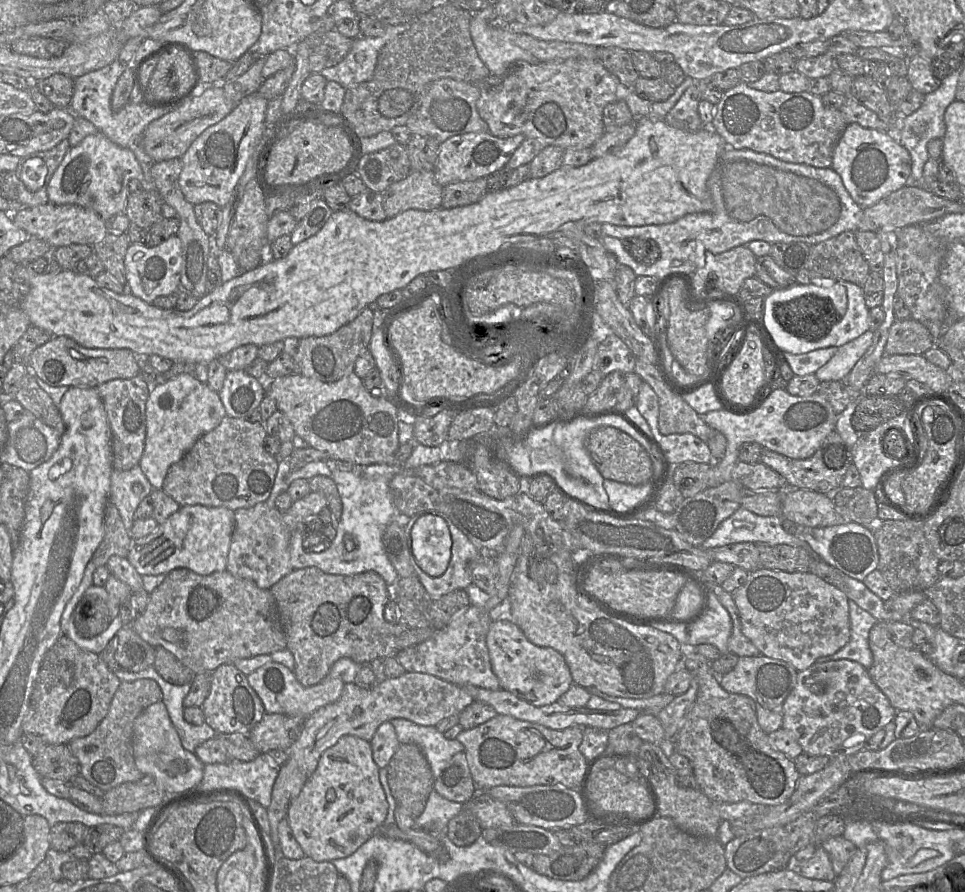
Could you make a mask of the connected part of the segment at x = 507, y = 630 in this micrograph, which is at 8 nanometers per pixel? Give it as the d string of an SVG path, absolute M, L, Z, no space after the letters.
M498 620L498 621L491 622L487 636L486 636L486 644L487 644L487 648L488 648L488 652L490 656L492 671L494 672L494 674L497 676L499 680L500 688L503 690L509 691L510 693L512 693L519 699L522 699L531 705L546 706L546 705L552 704L556 702L560 698L560 696L563 695L573 684L573 680L571 677L569 667L563 655L551 647L540 647L540 646L533 644L531 641L527 639L527 637L524 635L522 630L516 624L514 624L513 622L509 620Z

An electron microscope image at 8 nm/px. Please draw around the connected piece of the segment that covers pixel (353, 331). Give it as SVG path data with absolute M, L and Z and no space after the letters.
M365 307L351 322L343 325L334 333L326 336L310 336L301 338L294 356L294 374L314 378L322 382L335 382L354 372L355 361L363 350L368 349L372 335L373 311Z

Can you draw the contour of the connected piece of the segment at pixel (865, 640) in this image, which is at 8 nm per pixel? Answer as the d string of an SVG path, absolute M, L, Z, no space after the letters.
M853 600L848 601L850 619L850 640L836 653L819 657L816 662L847 659L858 662L866 669L873 664L873 654L869 647L869 632L878 620L860 608Z

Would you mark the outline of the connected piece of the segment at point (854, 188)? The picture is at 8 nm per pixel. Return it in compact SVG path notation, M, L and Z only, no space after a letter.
M850 123L839 139L831 166L841 177L852 199L862 208L876 204L890 193L906 186L911 175L911 156L892 134Z

